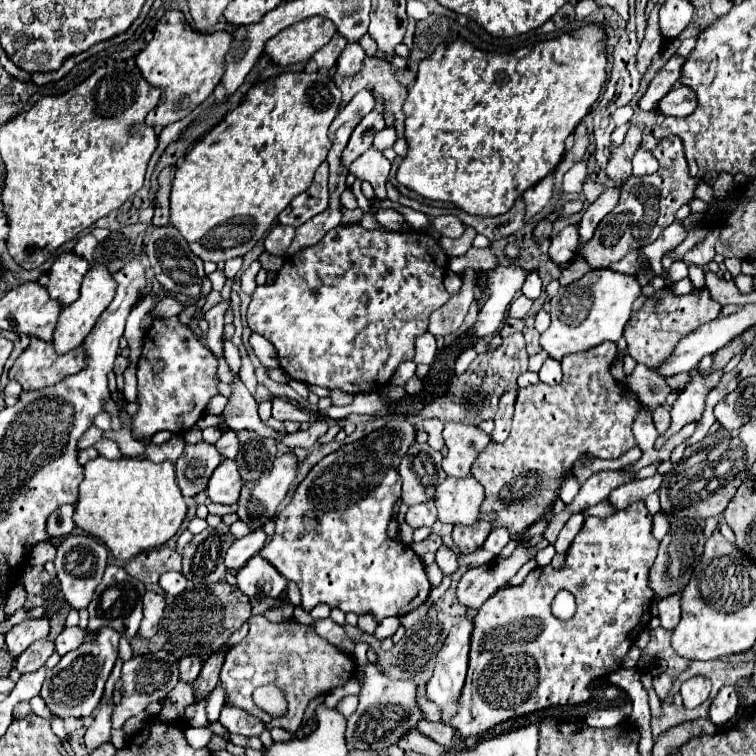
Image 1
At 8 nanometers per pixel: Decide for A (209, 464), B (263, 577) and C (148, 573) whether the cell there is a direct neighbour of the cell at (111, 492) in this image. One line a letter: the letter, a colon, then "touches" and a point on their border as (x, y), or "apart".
A: touches (176, 480)
B: apart
C: touches (145, 550)

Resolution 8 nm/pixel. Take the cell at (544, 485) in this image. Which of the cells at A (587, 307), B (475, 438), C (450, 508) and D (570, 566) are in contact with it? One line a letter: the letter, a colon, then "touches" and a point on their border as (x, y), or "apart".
A: touches (588, 348)
B: touches (477, 456)
C: touches (484, 492)
D: apart

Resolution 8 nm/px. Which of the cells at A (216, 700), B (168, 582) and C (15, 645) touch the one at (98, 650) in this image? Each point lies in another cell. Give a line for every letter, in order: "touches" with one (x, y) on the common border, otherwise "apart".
A: apart
B: apart
C: apart

